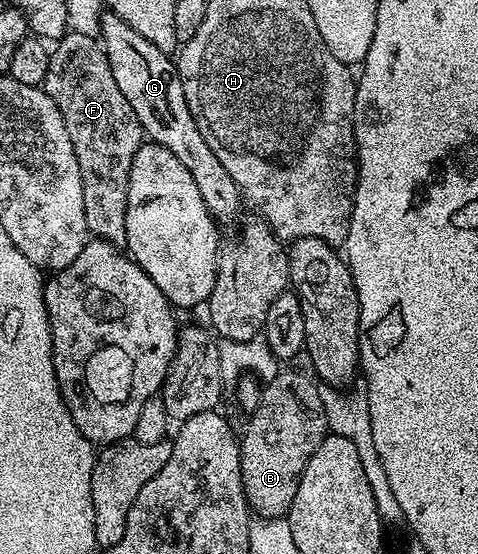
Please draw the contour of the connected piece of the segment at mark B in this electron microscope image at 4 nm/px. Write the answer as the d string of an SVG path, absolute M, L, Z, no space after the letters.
M282 370L274 379L268 380L258 407L248 416L245 432L239 435L245 499L258 516L267 519L288 516L303 469L307 461L311 461L311 453L315 453L330 434L321 400L322 388L306 375Z

